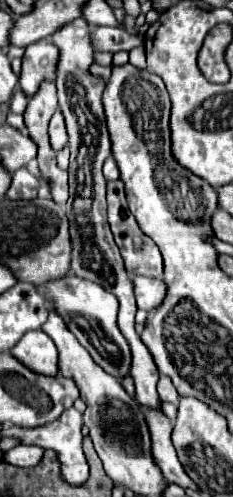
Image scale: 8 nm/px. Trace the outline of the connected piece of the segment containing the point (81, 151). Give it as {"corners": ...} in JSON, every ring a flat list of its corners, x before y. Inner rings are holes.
{"corners":[[76,19,64,29,52,35,52,43,60,49,60,63,58,63,58,105,66,119,66,129,70,135,70,199,66,203,66,217,70,221,70,235,72,235,72,271,78,277,90,279,102,285,106,291,112,291,120,301,118,311,118,327,126,337,130,351,132,351,132,367,130,375,136,385,136,403,144,407,160,409,160,399,156,393,158,383,158,367,142,343,140,335,134,329,134,315,136,315,136,301,134,301,134,281,128,277,118,245,114,243,110,225,106,221,106,179,102,175,104,161,112,155,110,151,110,135,106,131,106,115,102,111,102,91,106,89,106,79,96,77,90,73,94,65,94,47,88,39,88,31,92,27,86,19]]}

